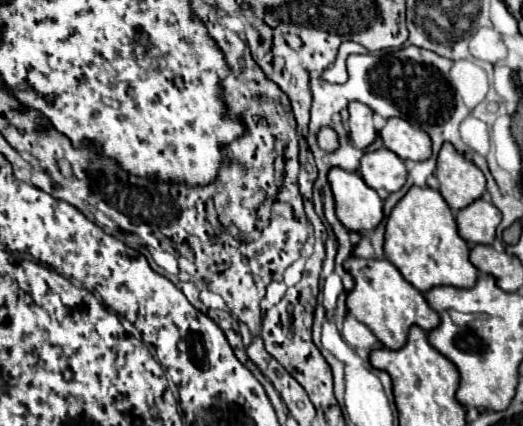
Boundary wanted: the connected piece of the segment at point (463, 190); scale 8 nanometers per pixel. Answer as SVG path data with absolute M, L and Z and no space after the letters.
M444 143L438 153L436 177L440 181L440 193L452 211L468 207L486 191L482 171L472 161L466 161L452 143Z

